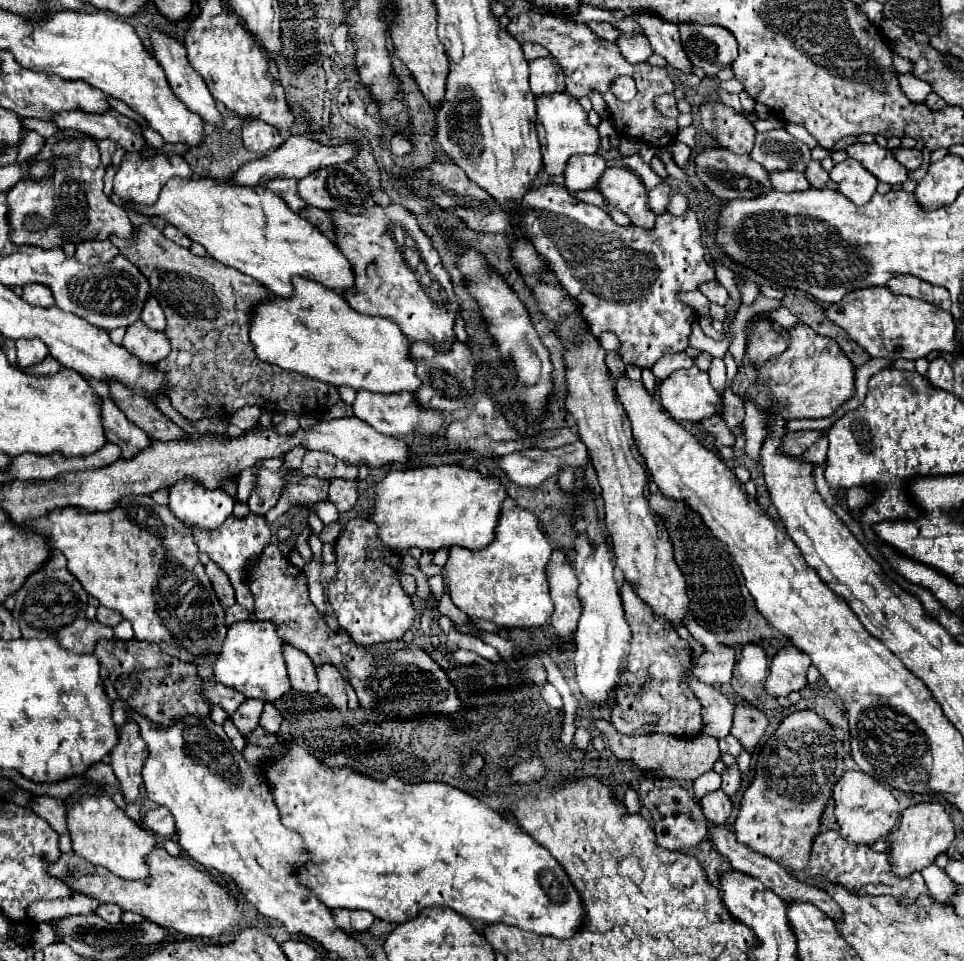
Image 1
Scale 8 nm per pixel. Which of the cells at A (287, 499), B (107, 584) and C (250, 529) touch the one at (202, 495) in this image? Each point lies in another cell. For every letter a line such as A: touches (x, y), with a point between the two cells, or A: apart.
A: apart
B: touches (178, 519)
C: touches (212, 529)

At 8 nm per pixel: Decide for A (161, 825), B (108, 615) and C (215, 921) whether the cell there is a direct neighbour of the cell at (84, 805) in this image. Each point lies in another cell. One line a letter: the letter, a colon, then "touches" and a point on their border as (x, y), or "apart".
A: touches (147, 829)
B: apart
C: touches (114, 873)

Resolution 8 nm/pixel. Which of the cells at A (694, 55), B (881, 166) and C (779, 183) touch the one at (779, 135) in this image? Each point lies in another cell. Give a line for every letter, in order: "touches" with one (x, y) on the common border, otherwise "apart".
A: apart
B: apart
C: touches (786, 169)

